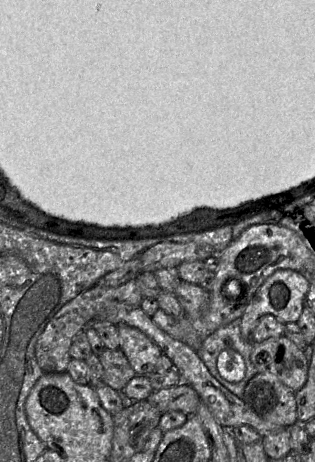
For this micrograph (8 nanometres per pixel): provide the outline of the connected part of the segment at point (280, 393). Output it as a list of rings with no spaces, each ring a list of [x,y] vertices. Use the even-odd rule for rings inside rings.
[[[255,374],[241,398],[263,420],[290,427],[297,420],[295,393],[268,374]]]

